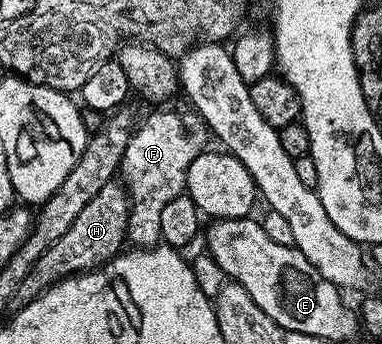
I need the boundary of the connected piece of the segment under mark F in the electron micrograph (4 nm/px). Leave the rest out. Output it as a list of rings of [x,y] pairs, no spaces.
[[[168,108],[153,109],[156,111],[141,126],[139,123],[135,127],[118,171],[130,202],[126,238],[136,248],[151,248],[161,241],[162,211],[170,200],[174,200],[174,196],[185,193],[187,169],[198,153],[195,140],[188,135],[179,116],[172,110],[164,109]]]

